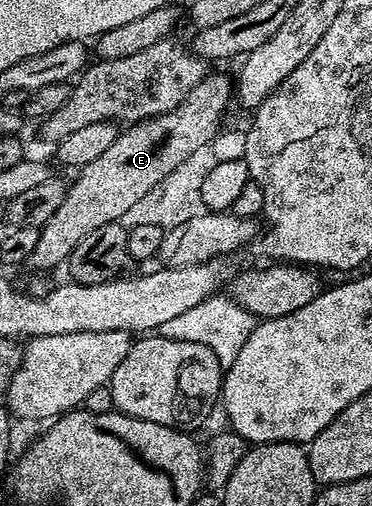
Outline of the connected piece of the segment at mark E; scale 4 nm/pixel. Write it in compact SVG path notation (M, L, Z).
M207 72L206 77L172 111L147 121L135 121L123 128L116 143L92 159L83 169L77 170L78 177L69 182L64 203L56 209L56 215L40 226L36 247L28 262L34 271L50 271L57 265L65 266L73 249L105 224L119 222L131 206L152 191L165 176L172 174L180 163L194 151L210 145L223 128L222 116L236 93L235 82L226 73Z

